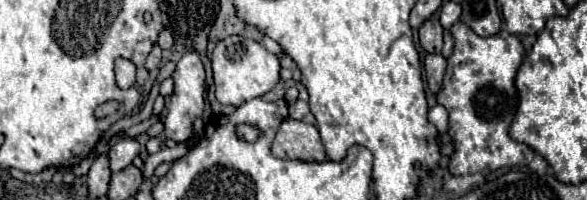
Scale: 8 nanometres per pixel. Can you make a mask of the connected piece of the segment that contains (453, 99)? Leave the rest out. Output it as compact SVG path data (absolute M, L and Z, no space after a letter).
M456 21L450 33L454 37L454 53L448 59L442 91L436 95L438 105L444 105L450 115L448 133L456 145L456 153L448 165L450 173L472 175L490 173L500 167L526 167L534 159L534 151L512 141L508 135L518 107L514 77L524 55L520 39L510 33L480 37L462 21Z

